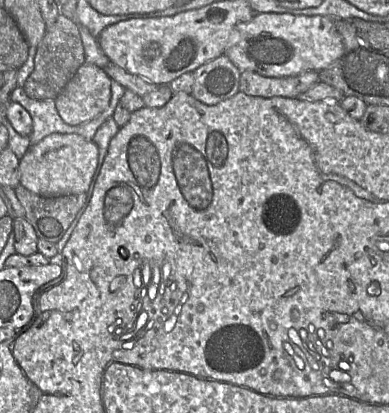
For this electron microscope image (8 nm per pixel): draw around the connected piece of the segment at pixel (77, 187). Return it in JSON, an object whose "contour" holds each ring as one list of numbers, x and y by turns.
{"contour":[[52,133,44,137,37,144,31,145,28,151,24,154,24,156,19,160,19,171,20,171,20,184,23,185,26,189,40,196,44,197,53,197,53,196,61,196,61,195,70,195,77,193,88,193,88,199,90,196,90,183,95,172,95,169,98,164,98,154,99,149,93,140,87,140,84,137,75,134,75,133]]}

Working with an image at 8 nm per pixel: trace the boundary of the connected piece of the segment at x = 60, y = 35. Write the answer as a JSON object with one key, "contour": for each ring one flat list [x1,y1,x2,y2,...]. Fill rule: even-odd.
{"contour":[[60,13,55,23,46,28,46,33,37,46,34,63,34,70,24,85,27,95,35,100,55,100,79,67,85,63,84,48,76,23]]}

